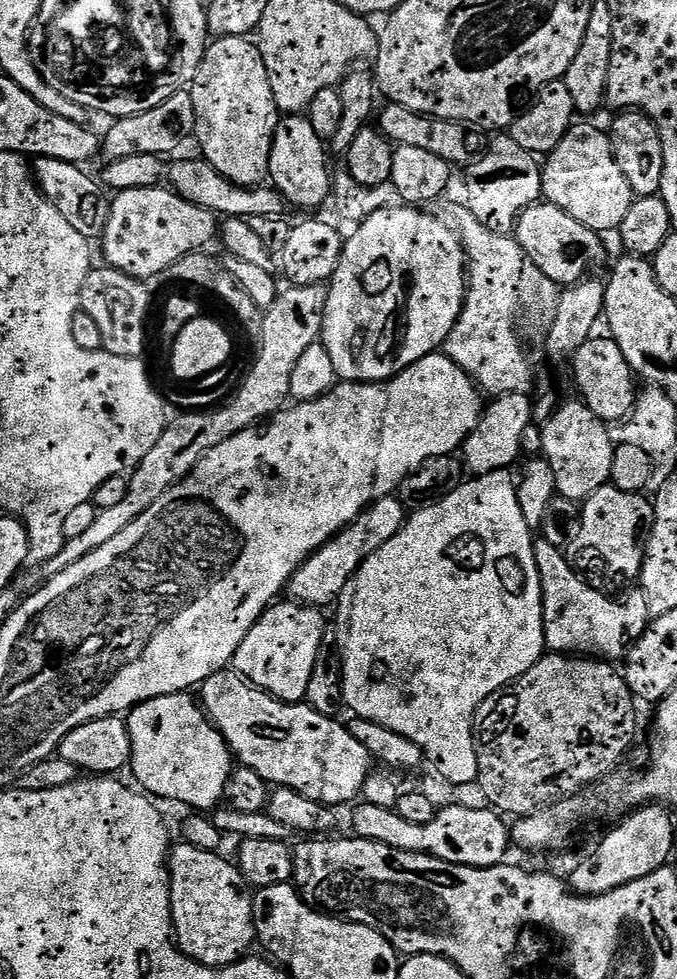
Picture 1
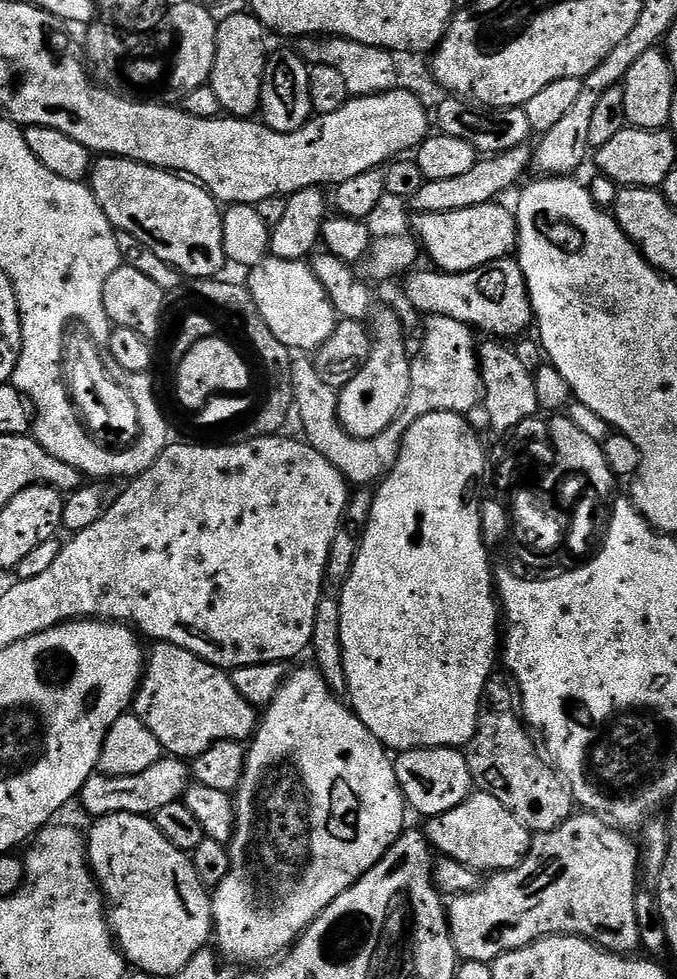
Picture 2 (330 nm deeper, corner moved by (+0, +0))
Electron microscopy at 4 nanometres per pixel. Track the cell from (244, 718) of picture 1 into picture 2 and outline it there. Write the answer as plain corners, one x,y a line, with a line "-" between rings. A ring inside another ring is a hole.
156,642
151,647
136,690
134,715
158,738
167,755
194,758
223,740
244,742
251,737
256,731
258,710
234,690
225,669
173,644

